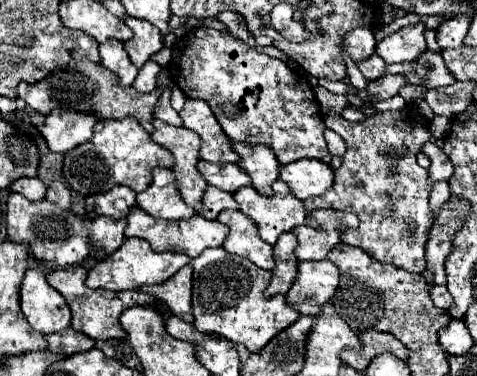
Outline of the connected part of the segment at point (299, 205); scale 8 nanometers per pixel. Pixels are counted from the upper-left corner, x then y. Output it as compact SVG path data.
M276 180L276 182L272 184L272 188L274 188L274 194L268 196L268 198L256 194L256 190L252 190L252 186L238 188L238 190L234 192L234 200L238 202L240 212L248 214L248 218L256 224L258 234L260 234L260 238L262 238L264 242L268 242L268 244L276 242L276 238L278 238L280 234L290 232L290 230L292 230L294 226L298 226L298 224L318 226L318 222L312 220L310 214L308 214L308 210L304 208L304 202L298 200L298 198L292 198L292 194L288 194L288 186L284 186L284 182Z

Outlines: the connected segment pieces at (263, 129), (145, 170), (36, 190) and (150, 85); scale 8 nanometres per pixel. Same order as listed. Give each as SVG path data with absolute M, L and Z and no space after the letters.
M198 26L188 30L182 38L178 38L172 46L172 60L168 64L168 72L172 82L188 96L200 98L208 102L216 120L220 122L224 134L232 142L246 142L246 144L266 144L274 152L280 164L288 164L300 158L316 158L328 154L326 140L324 140L324 120L320 106L314 100L314 90L308 88L302 76L290 70L284 62L270 58L266 54L256 52L242 40L214 30L206 26Z
M122 118L122 120L102 120L94 126L94 136L68 150L64 154L62 164L62 176L82 196L98 194L110 190L110 180L120 186L128 186L134 192L142 192L148 188L148 182L152 180L150 170L152 168L170 168L172 166L172 154L164 150L162 146L156 146L152 142L150 134L134 120L134 118Z
M18 178L10 184L10 190L26 196L28 200L40 200L46 196L46 186L38 178Z
M148 60L138 70L138 76L136 76L132 88L136 88L138 92L152 92L152 90L156 90L156 74L160 74L160 70L166 70L166 68L160 68L160 64Z

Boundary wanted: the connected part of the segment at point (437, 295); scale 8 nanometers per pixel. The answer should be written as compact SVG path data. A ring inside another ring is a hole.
M434 284L432 286L432 302L438 306L438 308L448 308L450 304L452 304L452 296L448 294L448 290L446 290L446 286L442 284Z

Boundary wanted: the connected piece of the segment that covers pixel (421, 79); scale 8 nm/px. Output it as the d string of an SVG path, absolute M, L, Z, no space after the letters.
M424 50L416 58L416 72L408 74L406 82L408 84L420 84L424 88L438 88L438 86L448 86L456 80L448 74L448 68L444 66L440 52Z

